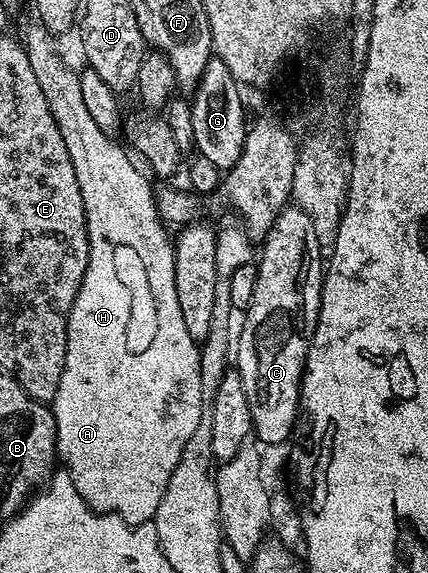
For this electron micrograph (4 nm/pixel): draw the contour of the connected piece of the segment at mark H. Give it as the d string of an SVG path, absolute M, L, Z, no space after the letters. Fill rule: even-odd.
M38 26L36 30L37 31L29 31L26 33L25 39L23 38L23 46L25 48L25 52L27 53L27 61L31 61L31 69L35 72L35 77L39 81L39 89L43 89L43 97L47 97L47 105L51 109L51 117L55 117L55 125L59 125L59 133L63 133L63 145L67 145L67 153L71 157L71 165L75 165L75 181L79 181L79 189L83 193L83 209L85 210L85 224L87 225L87 237L89 238L89 260L87 261L87 269L83 273L83 281L79 285L79 293L75 293L75 301L71 305L71 313L69 314L69 320L67 321L67 353L65 354L65 360L63 361L63 377L59 377L59 389L55 389L55 397L51 400L51 410L53 416L55 417L55 425L57 426L57 429L63 429L63 425L65 425L65 423L63 423L63 419L67 421L67 419L75 417L75 413L77 413L77 389L79 389L79 393L83 393L83 399L89 399L89 397L91 397L91 399L97 399L97 395L93 395L93 393L103 393L103 395L99 397L99 399L103 399L103 407L105 407L105 403L109 403L111 393L117 393L117 389L119 389L119 433L121 433L123 437L119 437L119 443L113 443L113 447L111 447L111 449L113 449L117 455L115 455L115 463L111 463L107 469L111 469L111 473L113 473L113 477L115 477L113 485L117 487L117 493L119 493L119 495L123 495L126 521L132 524L148 523L152 520L153 514L159 509L159 501L163 501L163 493L171 481L171 473L175 473L175 465L179 465L179 457L183 453L183 449L187 445L187 441L191 439L191 433L195 431L199 421L203 418L203 404L201 401L201 347L199 346L198 340L193 339L191 337L191 333L187 333L187 325L183 322L183 309L179 309L179 293L175 293L175 261L173 260L174 244L171 242L171 235L168 235L168 233L165 232L165 230L167 230L166 224L157 213L157 196L155 194L155 187L152 187L152 185L149 184L150 176L146 174L144 170L141 172L140 169L137 168L127 156L125 156L126 148L122 146L120 142L117 144L116 142L118 140L116 138L103 133L103 129L99 129L99 125L95 125L95 121L91 118L91 113L86 108L83 101L83 92L79 89L79 81L81 80L80 74L78 74L76 70L73 72L72 69L65 64L64 57L57 52L57 43L53 40L56 38L54 38L51 32L43 26Z

